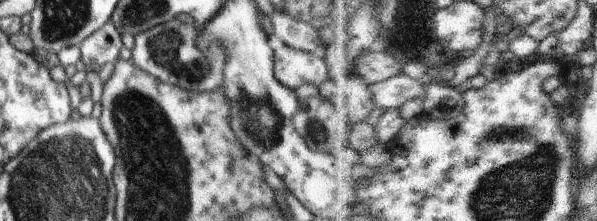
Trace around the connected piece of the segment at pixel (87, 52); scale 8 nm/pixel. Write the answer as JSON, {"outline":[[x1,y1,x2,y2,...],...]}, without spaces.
{"outline":[[110,20,97,32,80,42,80,59,85,65,86,80,91,89,91,99,95,104,101,104,103,85,99,71,106,62,115,62,123,48,121,32]]}

